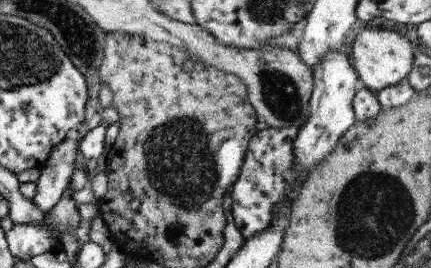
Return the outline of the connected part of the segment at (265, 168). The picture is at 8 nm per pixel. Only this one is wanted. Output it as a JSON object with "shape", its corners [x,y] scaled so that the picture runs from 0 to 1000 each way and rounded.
{"shape":[[[622,474],[594,489],[578,522],[555,649],[531,698],[534,799],[564,899],[608,869],[624,843],[638,761],[666,746],[657,724],[671,709],[671,694],[680,694],[680,705],[691,698],[684,675],[689,642],[677,601],[677,534],[689,496],[684,474]]]}

